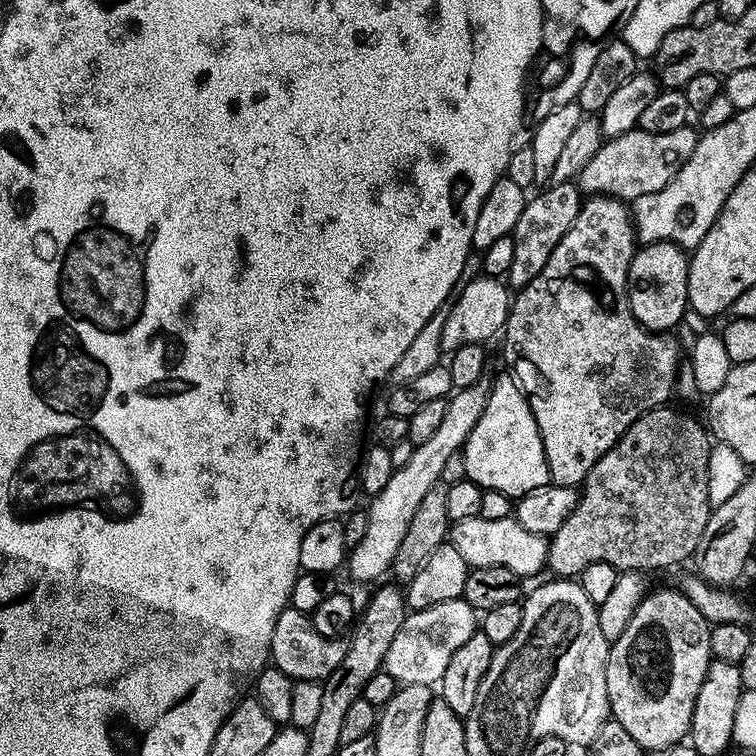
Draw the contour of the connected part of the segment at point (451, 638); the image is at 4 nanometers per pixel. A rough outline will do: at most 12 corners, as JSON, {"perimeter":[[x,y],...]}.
{"perimeter":[[463,598],[409,611],[384,668],[439,685],[477,631]]}

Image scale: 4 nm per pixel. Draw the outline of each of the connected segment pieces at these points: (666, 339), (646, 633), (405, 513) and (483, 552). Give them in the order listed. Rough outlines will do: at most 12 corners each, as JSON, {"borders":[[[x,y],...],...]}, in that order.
{"borders":[[[592,194],[511,297],[504,360],[548,479],[583,485],[669,403],[682,348],[628,301],[625,201]],[[683,590],[645,591],[606,694],[649,753],[689,735],[712,661]],[[492,380],[453,391],[438,430],[366,508],[346,557],[354,579],[389,575],[422,497],[463,449]],[[512,516],[455,521],[450,542],[469,569],[536,576],[548,543]]]}

